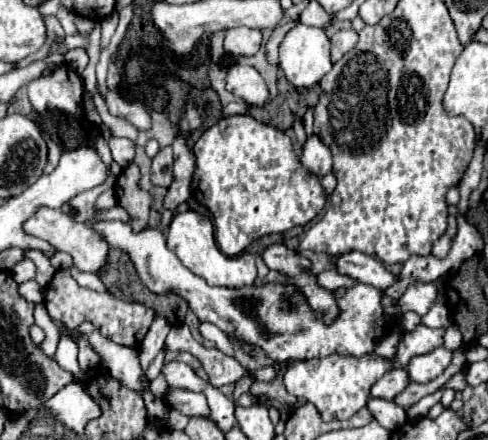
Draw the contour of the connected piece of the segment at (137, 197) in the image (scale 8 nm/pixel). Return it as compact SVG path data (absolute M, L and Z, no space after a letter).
M129 164L121 176L115 182L115 194L117 194L117 202L119 206L127 208L127 212L131 214L131 226L133 230L143 230L147 228L147 220L149 220L149 210L151 204L155 202L153 194L147 190L139 188L139 180L141 180L141 172L137 164Z

